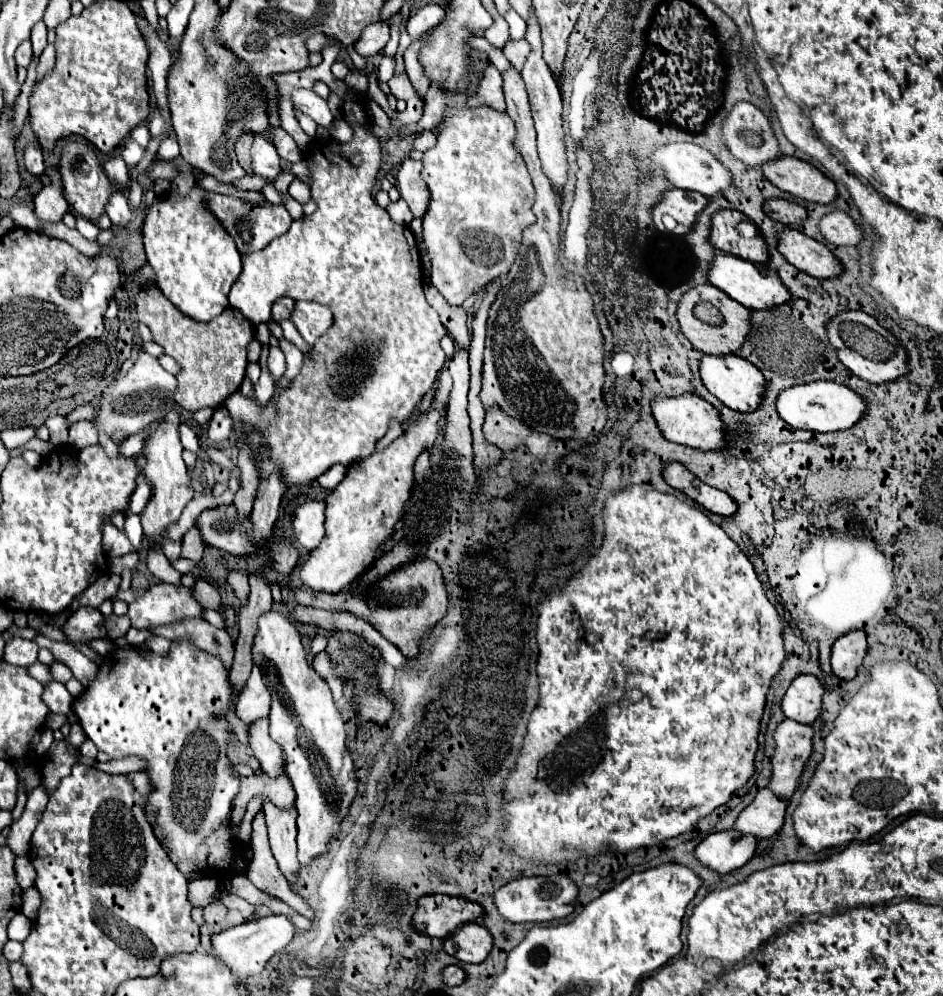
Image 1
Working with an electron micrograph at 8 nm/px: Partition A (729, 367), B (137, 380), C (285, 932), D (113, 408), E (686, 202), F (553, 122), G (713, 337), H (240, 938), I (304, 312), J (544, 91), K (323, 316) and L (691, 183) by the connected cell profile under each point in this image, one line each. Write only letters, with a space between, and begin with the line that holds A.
A
B D
C H
E
F J
G
I K
L

